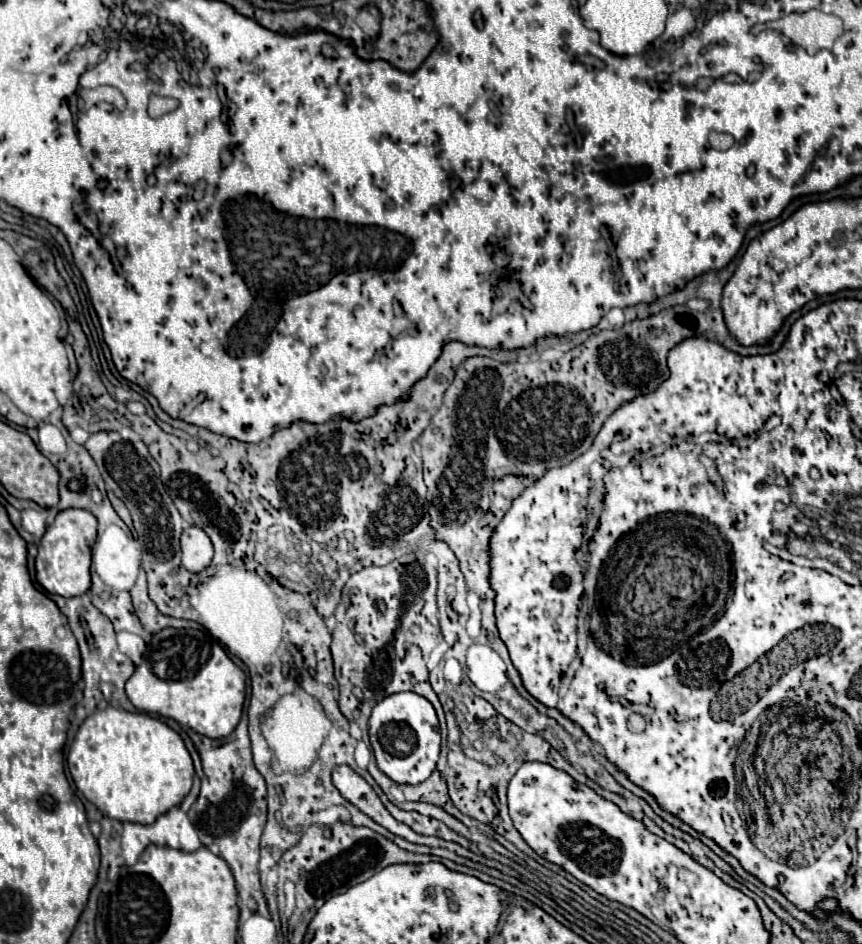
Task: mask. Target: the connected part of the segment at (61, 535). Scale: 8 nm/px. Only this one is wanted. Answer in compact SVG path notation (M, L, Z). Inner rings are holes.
M85 509L59 511L39 543L39 553L35 559L35 577L39 585L45 591L61 597L75 597L87 593L91 587L89 565L95 535L97 535L97 519L89 511Z

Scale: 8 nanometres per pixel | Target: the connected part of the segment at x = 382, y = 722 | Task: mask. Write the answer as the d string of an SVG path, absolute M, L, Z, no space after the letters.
M395 693L373 707L369 717L369 741L375 753L377 767L399 785L423 783L439 759L439 721L433 705L417 693Z

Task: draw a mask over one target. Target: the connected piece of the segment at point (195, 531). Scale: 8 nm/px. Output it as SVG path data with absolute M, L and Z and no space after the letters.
M195 525L185 527L181 533L181 553L183 553L181 557L183 567L193 573L199 573L209 565L213 557L211 539L201 527L195 527Z

